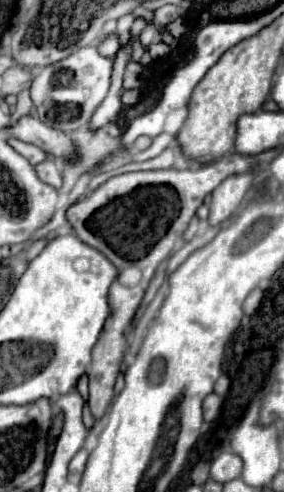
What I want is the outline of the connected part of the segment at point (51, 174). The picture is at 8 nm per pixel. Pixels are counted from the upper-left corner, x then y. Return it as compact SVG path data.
M51 159L41 161L39 165L35 165L35 171L43 183L49 183L51 187L61 187L61 171L55 165L55 161L51 161Z

